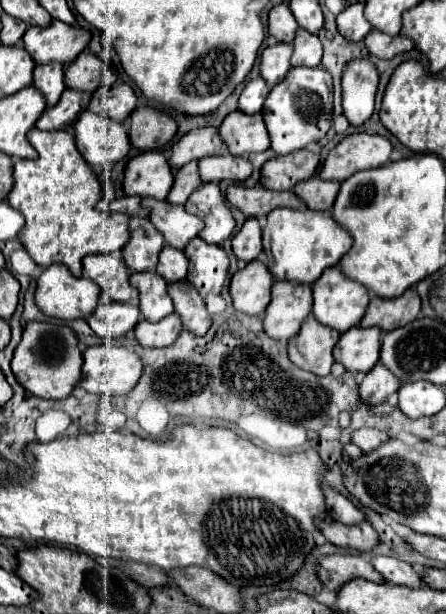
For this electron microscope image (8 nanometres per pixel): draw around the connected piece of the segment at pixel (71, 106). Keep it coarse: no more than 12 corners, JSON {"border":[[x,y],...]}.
{"border":[[67,89],[35,123],[41,131],[67,129],[91,95]]}

